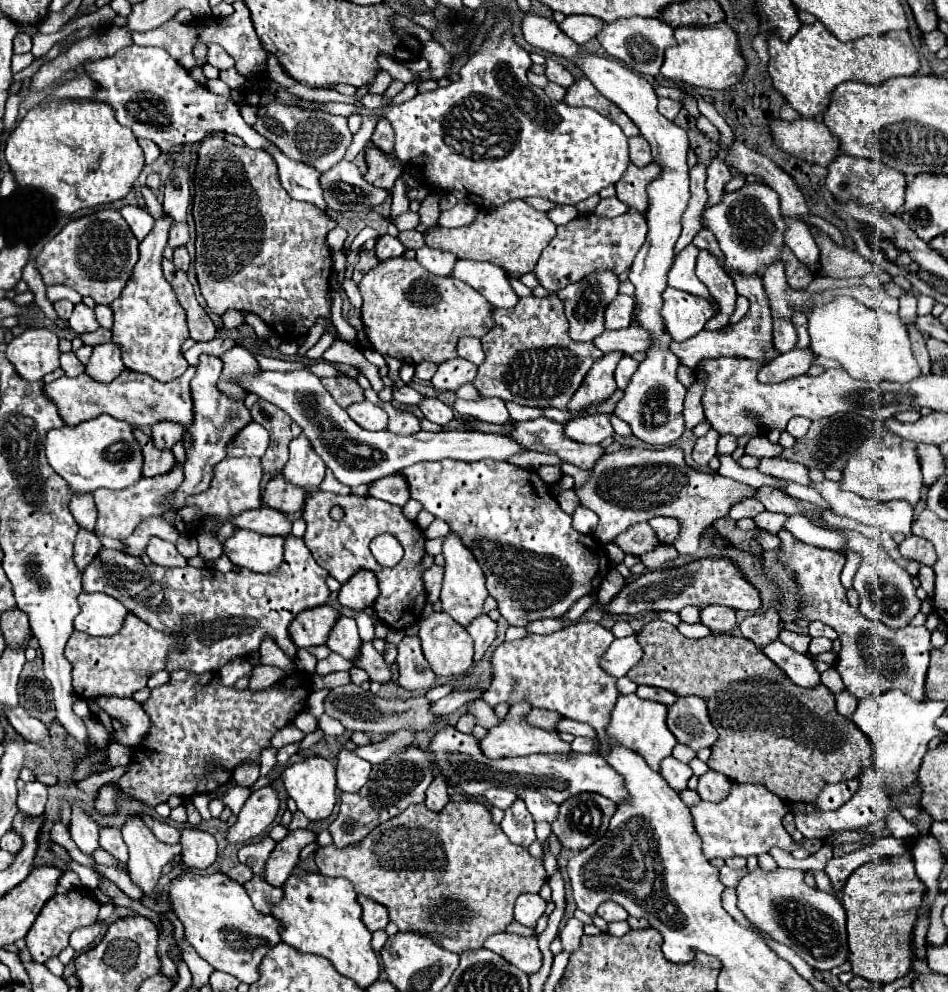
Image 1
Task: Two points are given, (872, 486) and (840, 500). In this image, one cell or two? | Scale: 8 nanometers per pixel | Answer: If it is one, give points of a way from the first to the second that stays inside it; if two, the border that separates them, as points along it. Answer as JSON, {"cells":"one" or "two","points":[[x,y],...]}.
{"cells":"two","points":[[840,482],[844,490],[856,493],[861,497],[881,501],[890,501],[895,499],[905,500],[908,501],[908,504],[911,504],[914,508]]}

